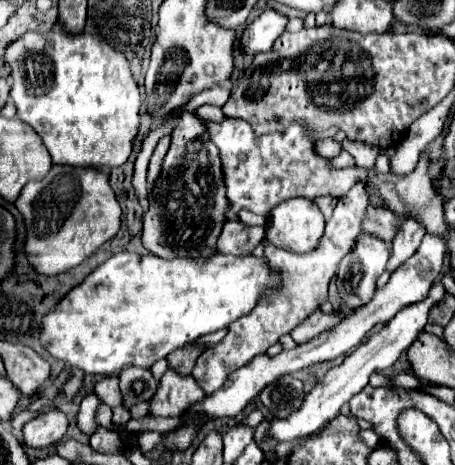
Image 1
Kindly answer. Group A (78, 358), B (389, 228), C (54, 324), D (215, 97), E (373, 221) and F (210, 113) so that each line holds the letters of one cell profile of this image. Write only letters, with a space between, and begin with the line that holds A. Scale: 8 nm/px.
A C
B E
D
F

